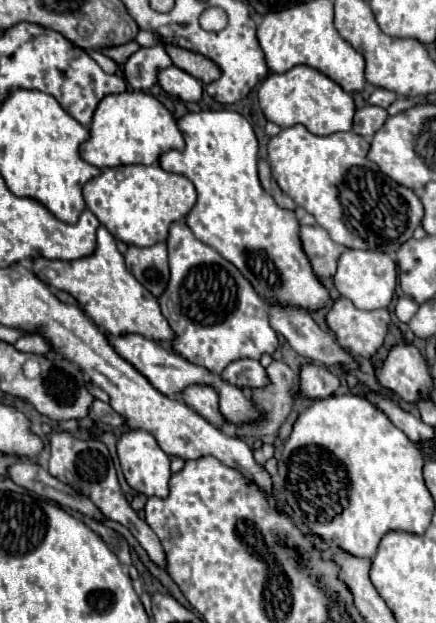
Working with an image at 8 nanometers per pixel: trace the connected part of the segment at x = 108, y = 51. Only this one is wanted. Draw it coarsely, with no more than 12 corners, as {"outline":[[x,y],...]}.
{"outline":[[136,41],[120,47],[104,47],[102,53],[124,65],[134,51],[140,49]]}

